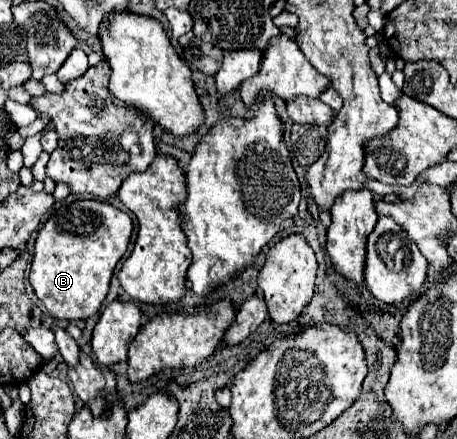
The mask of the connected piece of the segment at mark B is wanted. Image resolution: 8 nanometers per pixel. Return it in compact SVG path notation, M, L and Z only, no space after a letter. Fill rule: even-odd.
M84 199L56 207L56 211L38 231L30 269L30 285L46 311L54 319L66 321L96 315L104 297L108 295L112 271L128 249L130 235L130 215L108 203Z

